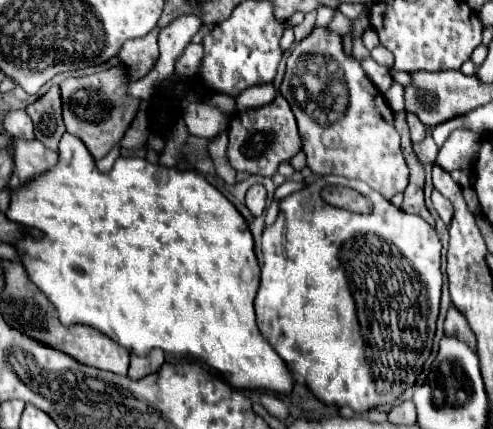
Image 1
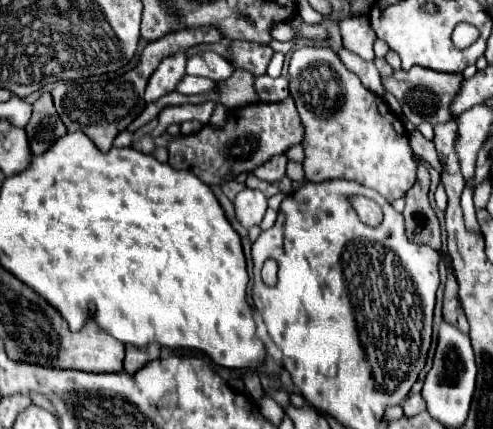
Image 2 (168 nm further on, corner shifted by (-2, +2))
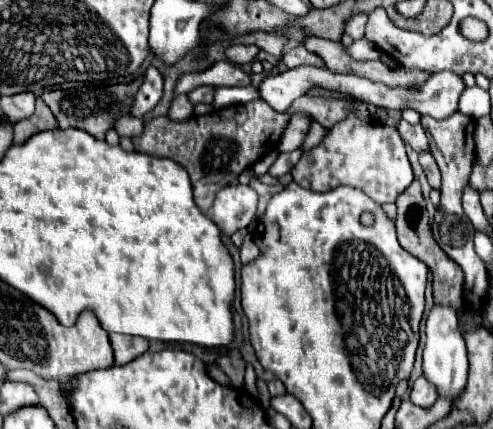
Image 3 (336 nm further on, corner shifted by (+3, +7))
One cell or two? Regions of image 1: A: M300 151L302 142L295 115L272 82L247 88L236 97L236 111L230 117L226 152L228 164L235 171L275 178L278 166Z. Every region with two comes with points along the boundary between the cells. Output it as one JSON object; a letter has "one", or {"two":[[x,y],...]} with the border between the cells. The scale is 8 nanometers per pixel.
{"A":{"two":[[277,93],[268,103],[259,107],[236,111]]}}

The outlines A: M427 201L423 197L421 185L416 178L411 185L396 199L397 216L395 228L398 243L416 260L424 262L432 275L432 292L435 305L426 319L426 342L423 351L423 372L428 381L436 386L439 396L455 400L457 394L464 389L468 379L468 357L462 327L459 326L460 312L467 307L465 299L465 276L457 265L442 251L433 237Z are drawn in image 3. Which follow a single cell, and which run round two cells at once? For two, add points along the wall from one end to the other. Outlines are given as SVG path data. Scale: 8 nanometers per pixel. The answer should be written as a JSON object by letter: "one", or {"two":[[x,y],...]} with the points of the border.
{"A":{"two":[[435,304],[447,304],[459,313]]}}

